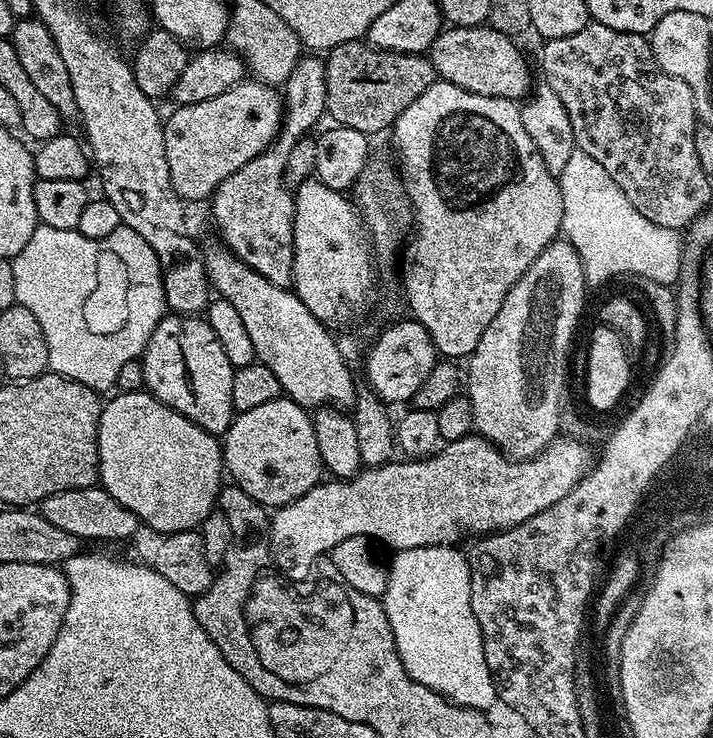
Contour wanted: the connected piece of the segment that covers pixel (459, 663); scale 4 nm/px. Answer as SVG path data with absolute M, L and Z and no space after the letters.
M439 544L438 546L424 546L414 550L402 550L393 555L393 560L388 564L388 585L382 597L382 603L386 610L386 618L390 622L390 630L394 630L394 642L398 654L402 658L402 666L410 674L410 678L416 684L426 686L434 690L440 696L444 696L449 702L461 704L463 708L478 708L487 710L498 700L496 695L496 683L492 681L490 666L486 666L486 654L484 653L484 639L482 630L478 626L478 618L474 618L474 606L470 606L470 566L467 555L456 546Z

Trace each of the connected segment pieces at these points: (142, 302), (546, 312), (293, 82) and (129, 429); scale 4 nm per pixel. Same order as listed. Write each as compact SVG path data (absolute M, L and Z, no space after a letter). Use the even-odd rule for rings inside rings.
M39 223L34 234L30 234L30 242L26 242L26 246L22 246L22 250L14 257L14 267L16 269L16 303L26 306L26 310L30 310L30 314L34 314L34 318L38 318L38 326L42 326L42 334L46 338L46 346L48 347L49 369L74 382L82 382L82 386L90 386L101 394L107 393L107 388L110 390L116 388L118 372L126 362L139 361L143 357L158 322L166 315L164 275L160 269L158 258L154 254L154 250L150 250L150 242L146 242L146 238L142 238L142 234L123 226L114 230L114 234L110 234L109 237L95 240L94 238L86 238L74 228L54 230L54 226Z
M564 238L553 240L550 246L546 246L546 250L542 250L542 254L538 254L538 258L534 258L534 262L530 262L530 270L526 270L526 274L522 274L522 278L518 278L518 282L514 282L510 294L506 294L506 302L502 302L502 310L498 310L498 314L494 314L494 322L490 322L490 326L486 326L486 334L482 334L482 338L478 338L478 346L471 356L467 357L466 399L472 407L473 429L485 440L496 445L505 456L511 456L513 460L530 460L553 440L557 439L560 431L559 416L562 409L560 395L563 394L564 396L566 392L566 373L570 368L570 353L574 348L572 346L572 335L575 334L576 323L579 322L580 315L584 312L584 288L586 289L586 281L583 264L580 261L579 254L576 253L575 247Z
M316 54L301 55L290 78L282 86L286 107L282 112L280 132L272 145L258 158L250 158L242 170L234 170L210 197L212 220L220 231L223 247L236 256L250 270L262 274L274 286L292 288L294 270L294 214L296 202L293 189L284 183L286 158L294 150L294 142L307 136L312 127L326 116L326 78L324 60Z
M139 390L134 392L120 392L112 401L105 403L100 410L100 429L98 430L98 454L100 455L100 479L99 483L105 488L111 496L118 498L126 510L130 510L139 518L141 525L145 529L153 528L159 534L170 532L191 532L199 529L203 520L217 507L216 495L220 492L220 472L225 471L224 458L222 455L222 444L213 433L202 430L190 418L178 414L170 406L166 406L161 400L156 399L151 392Z

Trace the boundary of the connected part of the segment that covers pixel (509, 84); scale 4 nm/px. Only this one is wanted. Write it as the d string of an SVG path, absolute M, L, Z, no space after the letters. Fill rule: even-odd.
M490 26L469 28L445 27L434 38L430 59L437 77L467 92L490 98L523 101L534 87L528 60L520 53L513 37L502 34Z

